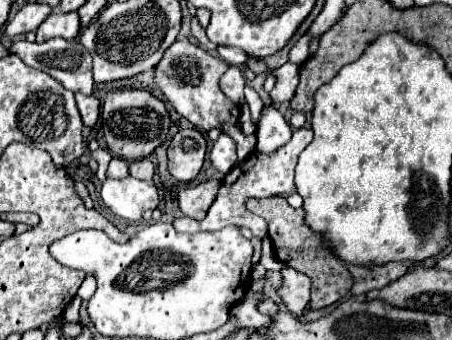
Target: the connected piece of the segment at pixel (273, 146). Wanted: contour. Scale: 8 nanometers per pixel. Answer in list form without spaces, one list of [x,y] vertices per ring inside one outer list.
[[[265,107],[257,127],[257,151],[273,155],[291,139],[291,135],[291,125],[287,125],[283,115],[275,107]]]

